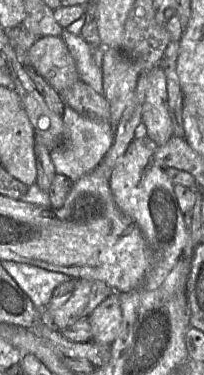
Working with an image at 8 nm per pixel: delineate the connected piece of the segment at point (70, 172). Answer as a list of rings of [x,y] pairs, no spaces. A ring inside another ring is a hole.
[[[65,104],[63,121],[70,133],[71,146],[67,150],[52,150],[50,156],[57,174],[68,177],[72,182],[93,171],[103,160],[114,142],[114,131],[110,123],[101,120],[90,120],[75,113]]]

